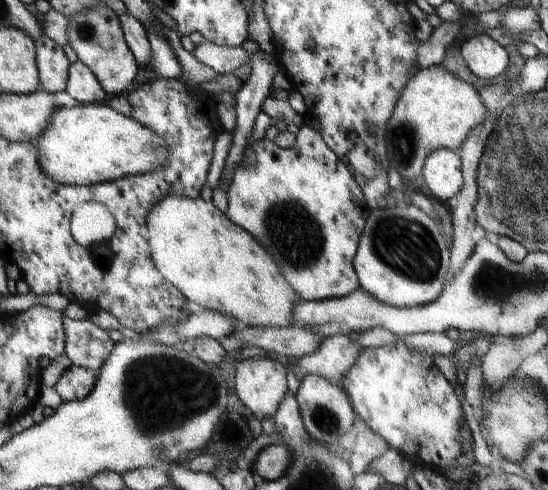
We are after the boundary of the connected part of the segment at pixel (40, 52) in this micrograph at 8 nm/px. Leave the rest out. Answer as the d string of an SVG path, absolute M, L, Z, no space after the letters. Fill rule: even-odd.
M44 35L35 41L36 63L42 90L54 94L65 91L71 64L64 50L50 37Z

